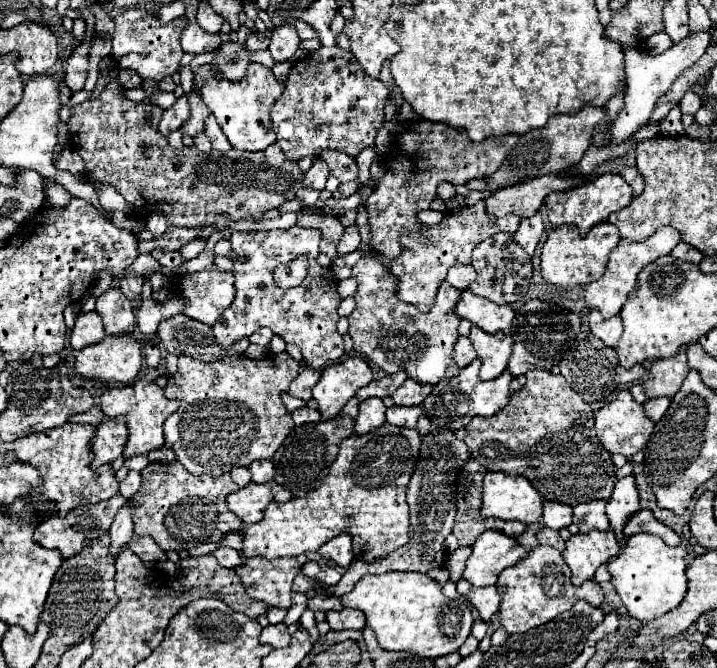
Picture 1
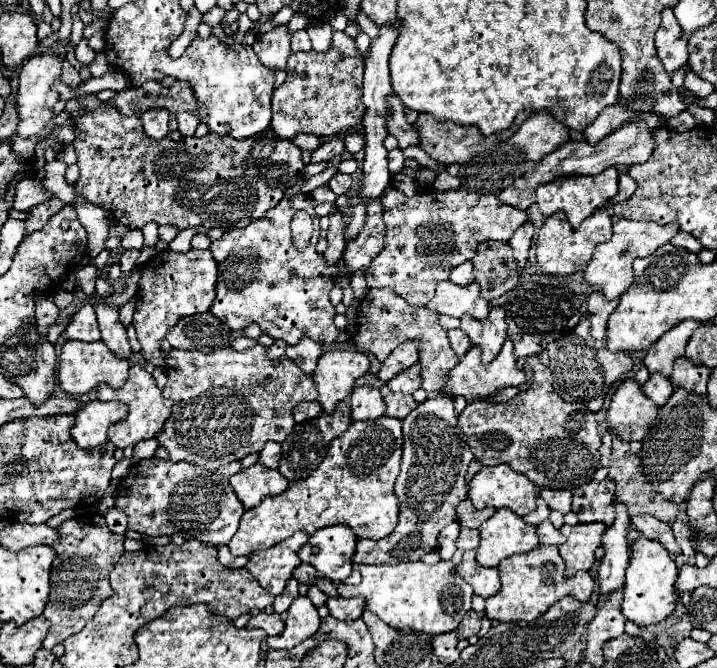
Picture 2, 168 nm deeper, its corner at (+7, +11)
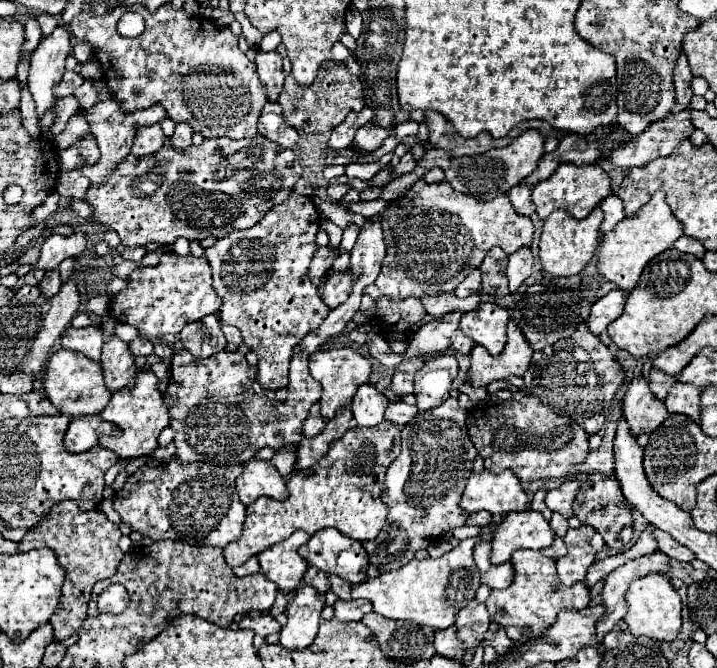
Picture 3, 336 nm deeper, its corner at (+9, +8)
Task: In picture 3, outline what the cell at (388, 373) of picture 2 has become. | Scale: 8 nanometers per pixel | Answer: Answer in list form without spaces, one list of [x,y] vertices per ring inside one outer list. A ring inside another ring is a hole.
[[[453,311],[453,315],[445,315],[443,319],[435,319],[427,325],[423,325],[407,345],[407,351],[403,353],[403,359],[423,357],[423,355],[437,355],[443,353],[449,347],[449,339],[453,331],[459,327],[461,311]]]

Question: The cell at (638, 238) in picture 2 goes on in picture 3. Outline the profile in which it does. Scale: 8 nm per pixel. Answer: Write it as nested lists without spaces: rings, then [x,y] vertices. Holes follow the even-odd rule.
[[[655,193],[651,197],[651,201],[631,219],[623,219],[621,223],[617,223],[617,227],[609,233],[605,233],[599,249],[597,249],[597,269],[599,273],[615,283],[625,295],[633,291],[643,267],[659,253],[663,253],[665,249],[671,249],[673,243],[683,235],[683,227],[677,221],[677,217],[673,215],[673,211],[669,209],[665,195],[663,193]]]

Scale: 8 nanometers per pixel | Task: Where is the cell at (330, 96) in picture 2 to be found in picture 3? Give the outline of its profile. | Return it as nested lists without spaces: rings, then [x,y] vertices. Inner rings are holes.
[[[325,61],[321,63],[317,77],[311,85],[303,87],[299,85],[293,75],[289,73],[283,85],[283,91],[279,95],[279,105],[283,107],[283,119],[287,121],[289,127],[295,127],[307,135],[319,135],[319,133],[327,133],[333,127],[337,127],[339,123],[343,123],[343,119],[347,117],[347,113],[359,113],[365,107],[363,95],[361,95],[361,81],[359,77],[351,75],[347,65],[335,63],[335,61]]]

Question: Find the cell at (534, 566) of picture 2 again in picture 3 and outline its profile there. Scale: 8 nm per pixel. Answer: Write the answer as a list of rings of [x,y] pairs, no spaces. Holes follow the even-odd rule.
[[[519,549],[513,553],[511,563],[515,569],[513,583],[503,591],[491,591],[485,605],[491,615],[491,621],[503,625],[507,635],[513,641],[525,641],[525,639],[541,635],[541,631],[545,631],[545,627],[555,623],[557,613],[561,609],[579,611],[589,605],[589,601],[591,601],[589,589],[585,587],[583,581],[579,581],[571,587],[561,585],[557,571],[555,571],[555,559],[549,559],[539,551]]]

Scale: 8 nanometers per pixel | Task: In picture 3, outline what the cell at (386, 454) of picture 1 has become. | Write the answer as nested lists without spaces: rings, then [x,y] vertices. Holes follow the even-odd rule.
[[[383,421],[375,427],[349,429],[341,439],[331,443],[329,455],[325,455],[325,459],[317,461],[313,467],[309,467],[309,471],[299,471],[289,477],[289,497],[285,501],[259,497],[247,507],[241,537],[223,549],[227,565],[237,567],[245,563],[263,549],[281,543],[297,529],[313,535],[319,529],[335,527],[357,541],[375,539],[389,513],[389,507],[381,501],[385,473],[399,453],[401,431],[395,423]]]

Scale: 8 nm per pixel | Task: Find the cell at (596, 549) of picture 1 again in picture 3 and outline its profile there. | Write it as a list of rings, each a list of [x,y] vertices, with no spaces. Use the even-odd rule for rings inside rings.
[[[581,525],[577,529],[569,529],[563,537],[567,545],[567,555],[557,559],[557,573],[563,585],[573,585],[577,581],[583,581],[587,575],[589,565],[595,559],[591,537],[595,535],[595,529],[589,525]]]

